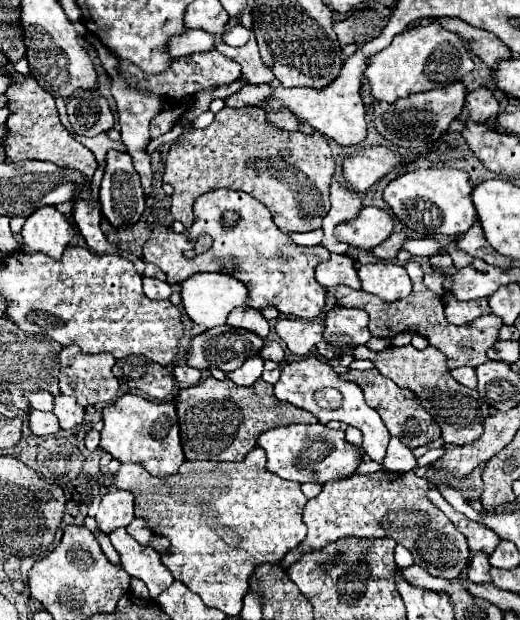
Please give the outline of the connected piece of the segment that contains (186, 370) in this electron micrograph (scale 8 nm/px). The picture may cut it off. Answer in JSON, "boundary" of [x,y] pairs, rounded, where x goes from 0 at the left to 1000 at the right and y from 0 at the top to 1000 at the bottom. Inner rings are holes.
{"boundary":[[[342,589],[342,592],[335,592],[335,611],[354,621],[377,621],[388,611],[388,598],[369,595],[365,589]]]}

